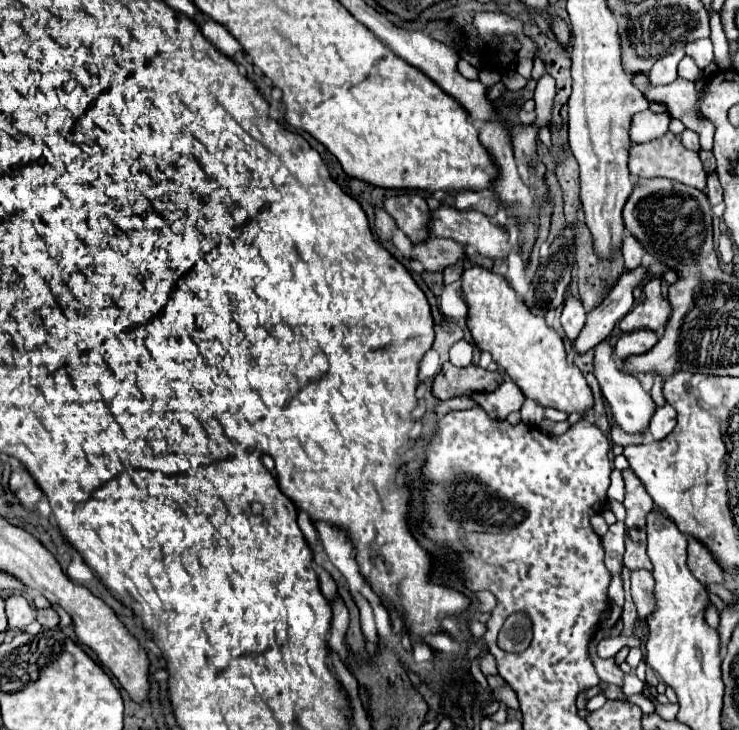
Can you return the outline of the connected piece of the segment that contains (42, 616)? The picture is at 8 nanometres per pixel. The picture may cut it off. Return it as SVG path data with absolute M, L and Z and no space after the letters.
M50 607L50 609L40 609L40 611L38 611L38 615L36 615L36 619L40 621L40 625L42 625L42 627L48 627L48 629L58 627L58 623L60 623L58 613L56 613L52 607Z

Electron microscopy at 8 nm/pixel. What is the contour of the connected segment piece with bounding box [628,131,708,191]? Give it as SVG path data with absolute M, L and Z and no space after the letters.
M666 133L664 137L660 139L654 139L654 141L648 141L647 143L636 144L632 143L629 149L628 169L632 175L638 175L638 177L668 177L668 179L674 179L674 181L680 181L684 185L690 185L690 187L696 187L700 191L706 189L706 171L704 171L704 165L700 161L700 155L698 151L690 151L682 145L680 137L674 137L674 133Z

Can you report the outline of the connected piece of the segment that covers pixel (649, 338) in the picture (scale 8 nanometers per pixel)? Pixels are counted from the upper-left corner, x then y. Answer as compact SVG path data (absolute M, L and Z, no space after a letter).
M632 331L618 339L616 343L616 355L620 361L624 361L630 355L642 355L650 351L658 341L658 335L654 331Z

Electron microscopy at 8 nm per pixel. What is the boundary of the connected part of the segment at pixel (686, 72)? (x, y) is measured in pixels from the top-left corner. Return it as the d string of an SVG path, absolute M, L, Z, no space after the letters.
M684 57L678 65L678 76L688 81L700 81L704 79L704 71L698 69L690 57Z

